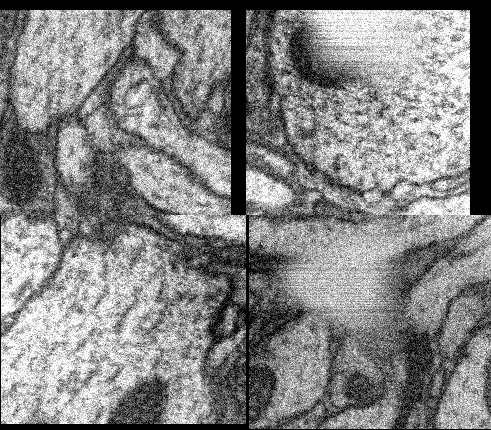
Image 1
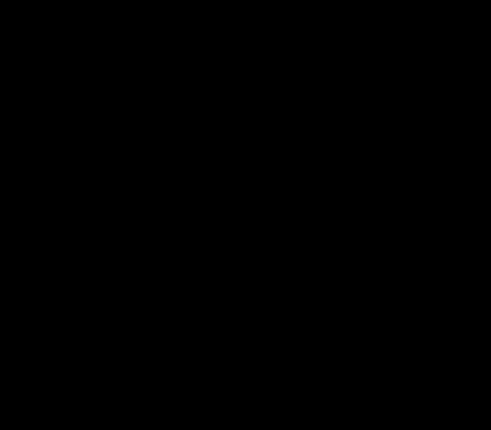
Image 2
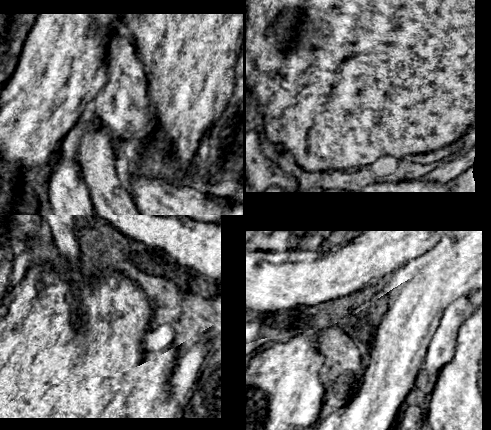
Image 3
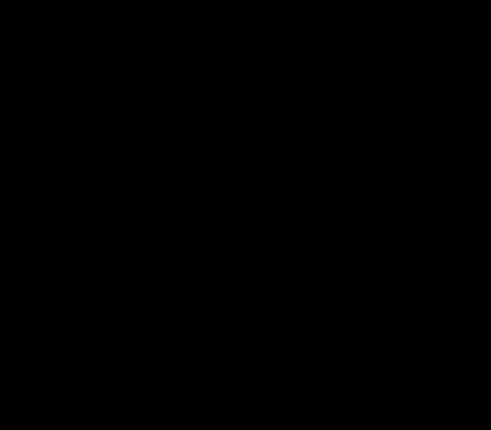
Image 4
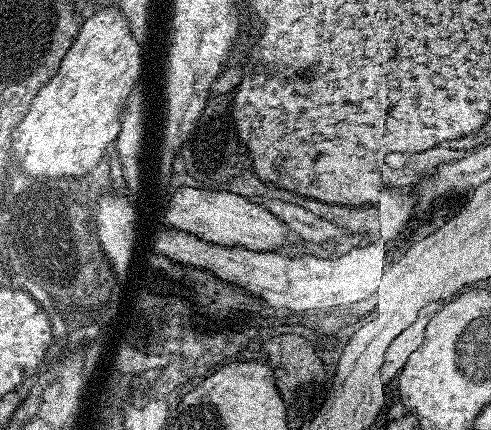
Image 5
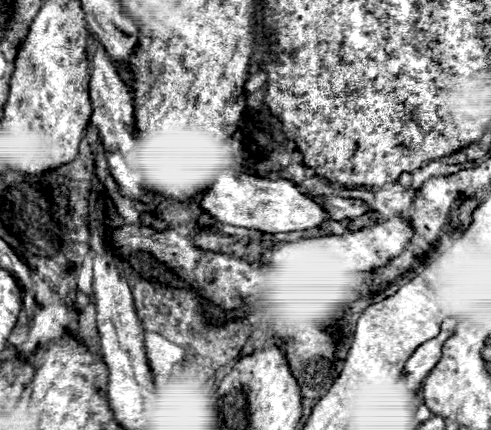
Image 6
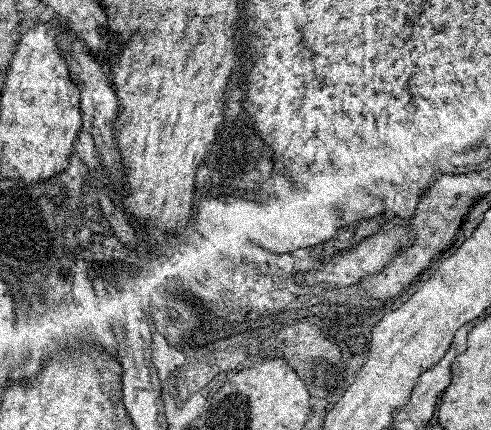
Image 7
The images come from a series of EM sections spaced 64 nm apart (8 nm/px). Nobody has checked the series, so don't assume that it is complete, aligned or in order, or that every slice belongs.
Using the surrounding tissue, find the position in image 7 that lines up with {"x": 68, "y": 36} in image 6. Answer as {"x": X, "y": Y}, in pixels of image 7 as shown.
{"x": 55, "y": 52}

